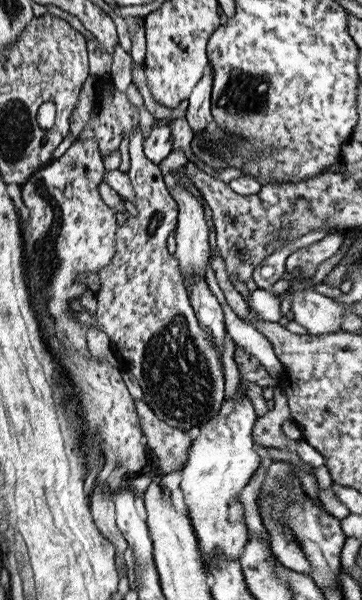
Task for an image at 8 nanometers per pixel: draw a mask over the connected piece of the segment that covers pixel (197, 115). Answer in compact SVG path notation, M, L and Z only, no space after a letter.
M208 73L204 75L204 79L200 79L200 87L196 87L188 99L188 107L186 107L186 121L190 125L190 129L194 133L202 131L206 123L212 121L212 113L210 113L210 95L212 95L212 81L214 75Z

